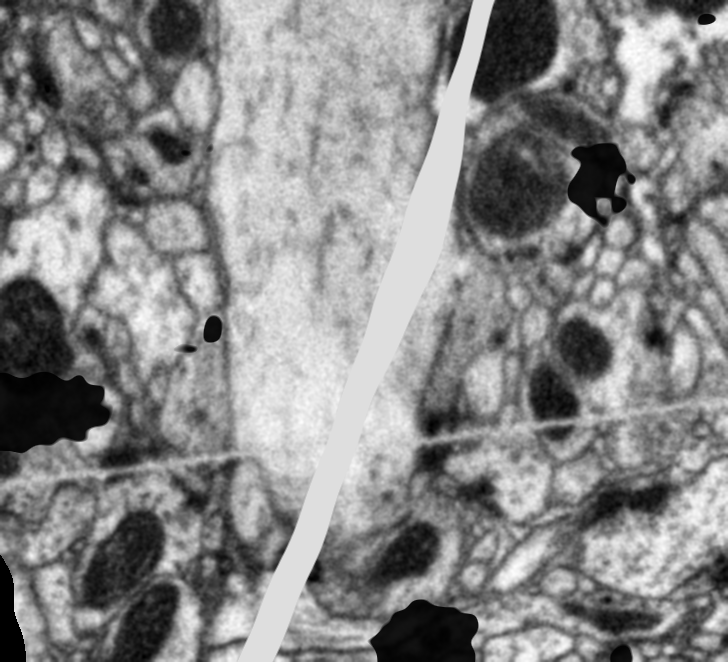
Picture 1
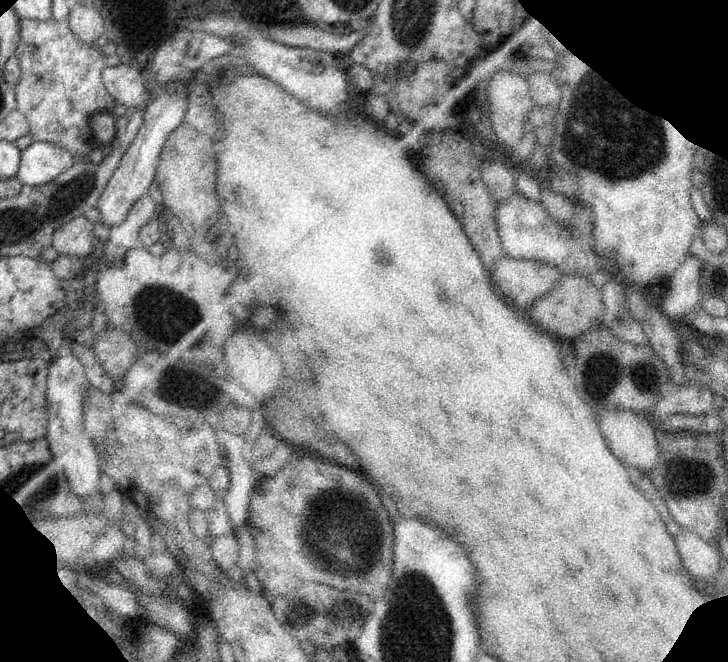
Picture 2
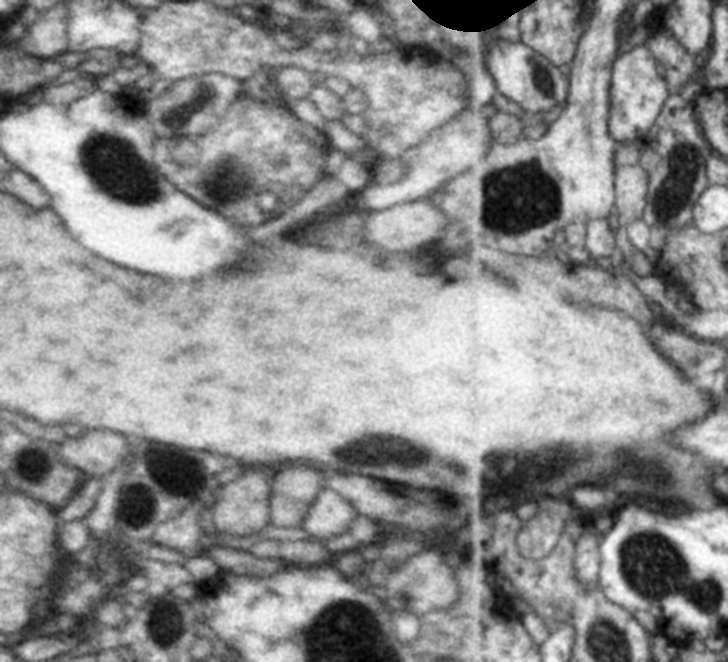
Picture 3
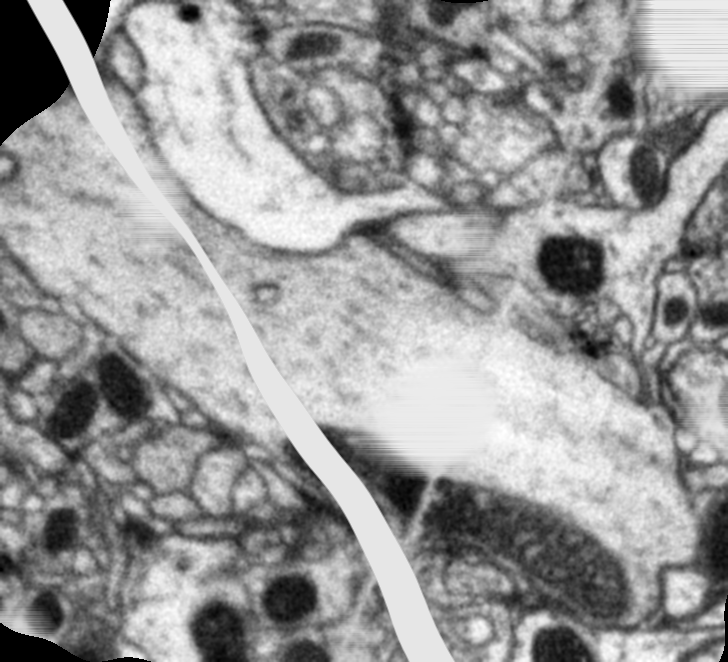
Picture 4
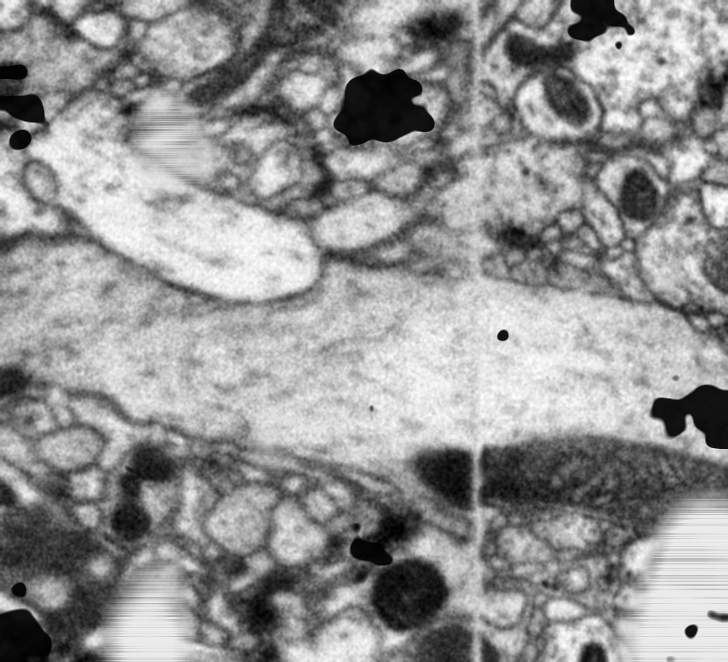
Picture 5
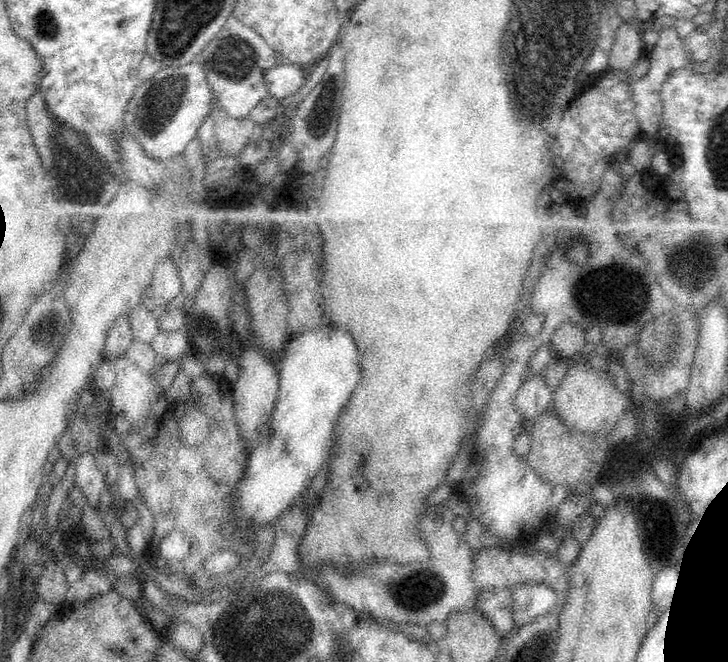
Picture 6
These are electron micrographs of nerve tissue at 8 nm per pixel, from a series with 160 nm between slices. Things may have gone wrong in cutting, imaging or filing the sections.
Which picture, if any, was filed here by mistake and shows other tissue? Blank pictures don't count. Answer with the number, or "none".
none

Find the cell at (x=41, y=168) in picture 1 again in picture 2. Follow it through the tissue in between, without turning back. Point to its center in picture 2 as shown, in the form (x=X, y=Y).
(x=683, y=296)

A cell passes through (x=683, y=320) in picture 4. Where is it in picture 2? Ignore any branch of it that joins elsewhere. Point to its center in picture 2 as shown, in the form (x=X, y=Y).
(x=73, y=236)

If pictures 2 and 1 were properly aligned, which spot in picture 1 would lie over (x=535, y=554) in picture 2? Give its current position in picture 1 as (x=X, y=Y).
(x=337, y=45)

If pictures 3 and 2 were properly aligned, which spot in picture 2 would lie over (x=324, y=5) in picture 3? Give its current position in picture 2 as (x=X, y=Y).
(x=152, y=582)

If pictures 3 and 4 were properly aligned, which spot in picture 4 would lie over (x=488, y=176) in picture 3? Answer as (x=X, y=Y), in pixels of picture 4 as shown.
(x=549, y=230)

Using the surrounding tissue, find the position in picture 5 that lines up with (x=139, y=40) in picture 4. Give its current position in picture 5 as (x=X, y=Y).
(x=34, y=162)

